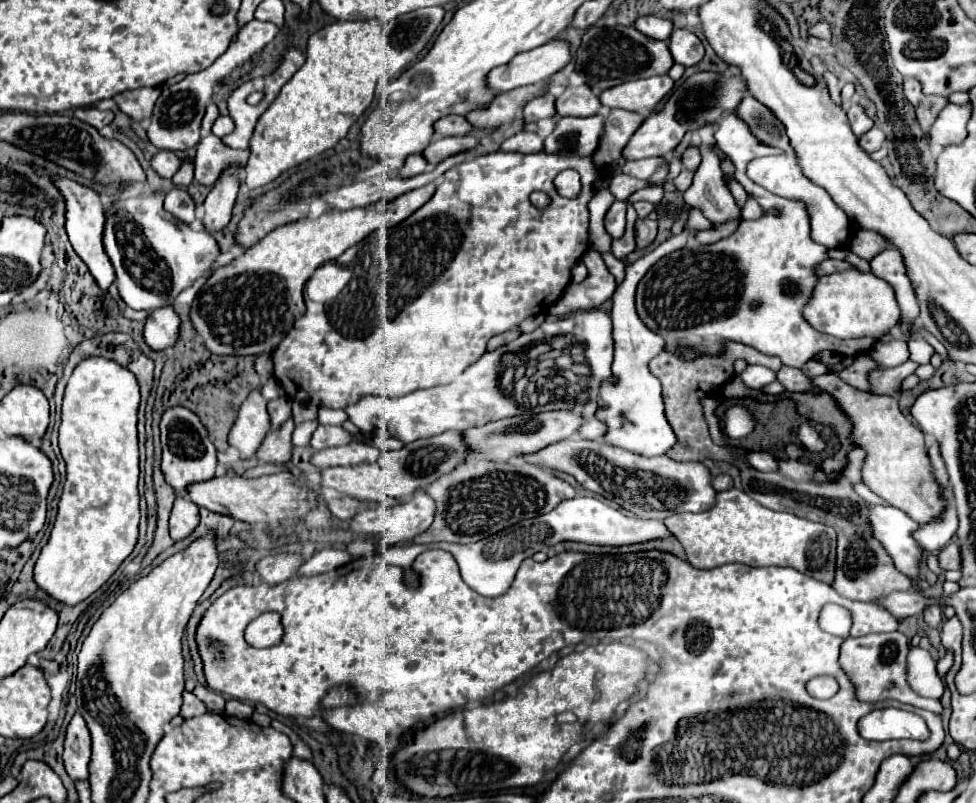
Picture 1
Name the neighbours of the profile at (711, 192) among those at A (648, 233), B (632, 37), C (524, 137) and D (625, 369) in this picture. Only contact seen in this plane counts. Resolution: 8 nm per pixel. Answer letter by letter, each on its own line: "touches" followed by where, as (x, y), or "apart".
A: apart
B: apart
C: apart
D: touches (703, 214)

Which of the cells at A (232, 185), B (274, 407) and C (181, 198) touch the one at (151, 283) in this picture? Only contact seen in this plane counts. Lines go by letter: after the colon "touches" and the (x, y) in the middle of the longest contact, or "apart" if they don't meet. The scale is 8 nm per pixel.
A: touches (205, 229)
B: apart
C: touches (174, 215)

